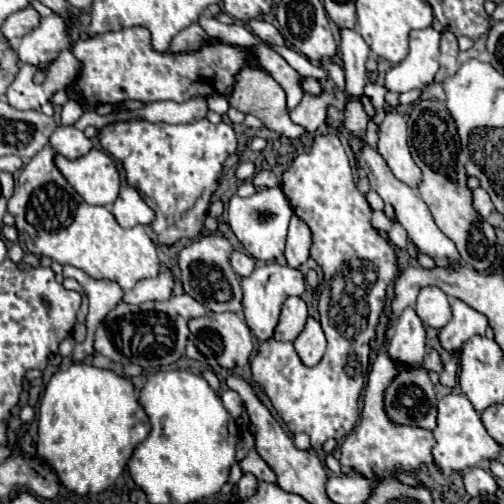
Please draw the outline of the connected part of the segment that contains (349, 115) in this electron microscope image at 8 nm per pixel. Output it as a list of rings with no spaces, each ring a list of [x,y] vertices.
[[[346,102],[344,126],[346,126],[348,130],[352,130],[354,134],[358,134],[358,136],[364,136],[366,122],[368,122],[368,116],[366,116],[366,112],[364,112],[362,104],[358,104],[358,102]]]

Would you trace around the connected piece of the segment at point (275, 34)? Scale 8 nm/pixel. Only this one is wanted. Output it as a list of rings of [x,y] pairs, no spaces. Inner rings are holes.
[[[254,18],[254,20],[248,22],[248,26],[252,28],[252,32],[254,32],[260,40],[266,40],[266,42],[270,42],[270,44],[278,44],[278,46],[284,44],[282,34],[280,34],[270,22],[264,22],[264,20],[260,20],[260,18]]]

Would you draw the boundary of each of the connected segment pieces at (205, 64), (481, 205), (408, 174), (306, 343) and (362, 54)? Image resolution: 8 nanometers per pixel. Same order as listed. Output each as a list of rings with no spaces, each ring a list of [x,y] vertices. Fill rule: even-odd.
[[[134,26],[100,36],[88,36],[86,40],[76,40],[72,54],[82,62],[82,70],[74,80],[74,90],[78,92],[78,102],[86,106],[120,104],[126,100],[186,102],[196,96],[210,98],[214,94],[230,94],[236,74],[246,66],[260,68],[278,82],[278,86],[286,92],[288,112],[292,112],[304,96],[300,88],[300,74],[282,56],[262,44],[242,48],[218,40],[206,42],[198,50],[168,54],[156,52],[152,48],[150,32],[142,26]]]
[[[482,188],[474,190],[474,208],[478,208],[478,212],[484,219],[494,212],[494,204],[492,204],[492,200],[490,200],[486,190],[482,190]]]
[[[398,110],[386,112],[384,122],[380,124],[380,138],[378,138],[378,152],[386,158],[392,174],[406,182],[408,186],[416,188],[420,182],[420,168],[416,168],[408,142],[406,142],[406,120]]]
[[[308,316],[304,330],[294,340],[294,348],[306,366],[314,366],[326,352],[326,338],[318,320]]]
[[[340,28],[340,50],[342,50],[342,58],[344,58],[346,90],[354,98],[358,98],[364,94],[364,84],[366,84],[364,64],[370,54],[370,48],[356,30]]]

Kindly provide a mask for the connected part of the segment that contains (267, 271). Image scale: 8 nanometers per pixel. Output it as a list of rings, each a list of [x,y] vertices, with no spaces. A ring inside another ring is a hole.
[[[276,262],[256,266],[248,278],[242,278],[244,318],[258,340],[272,338],[272,332],[276,328],[278,316],[280,316],[280,306],[282,306],[284,298],[286,296],[302,296],[304,288],[306,288],[306,280],[304,280],[304,274],[300,270],[290,268],[290,266],[282,266]]]

